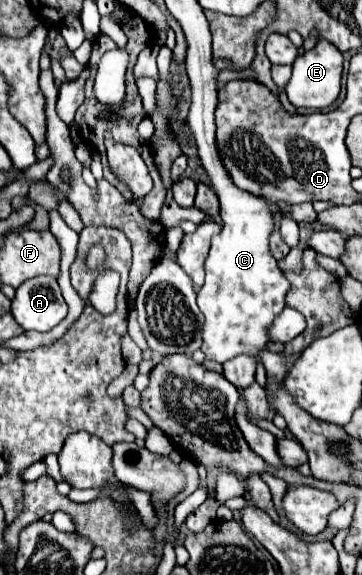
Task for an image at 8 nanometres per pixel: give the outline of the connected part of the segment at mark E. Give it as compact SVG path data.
M318 41L312 51L306 51L294 61L294 71L286 83L286 95L294 107L312 107L326 109L340 95L340 77L342 77L342 53L328 41Z

